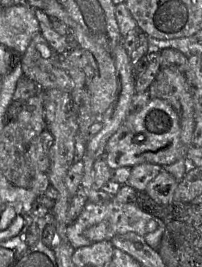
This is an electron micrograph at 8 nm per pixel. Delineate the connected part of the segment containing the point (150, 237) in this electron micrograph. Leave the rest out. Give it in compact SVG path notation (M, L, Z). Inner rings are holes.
M114 198L104 203L93 203L88 201L79 217L67 226L66 235L72 247L78 249L91 245L92 242L84 236L84 231L101 221L107 221L110 224L113 235L137 233L155 250L158 250L162 236L166 232L165 219L145 212L136 202L118 202ZM150 219L154 219L157 223L157 228L153 232L148 232L146 229L147 222Z

